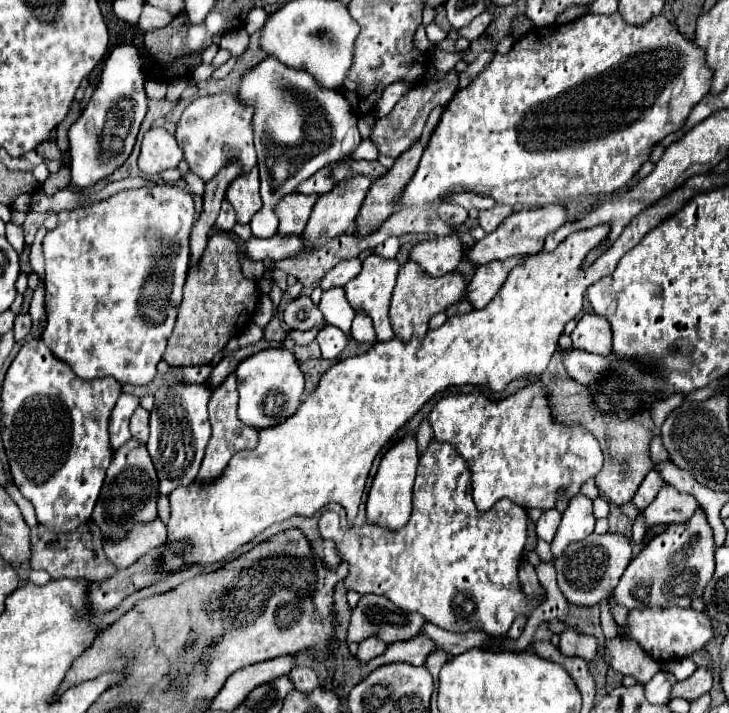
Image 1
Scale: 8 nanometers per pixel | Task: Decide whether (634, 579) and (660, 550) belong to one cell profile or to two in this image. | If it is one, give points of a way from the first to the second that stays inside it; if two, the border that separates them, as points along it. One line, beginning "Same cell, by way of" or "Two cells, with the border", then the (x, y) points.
Same cell, by way of (654, 570)

